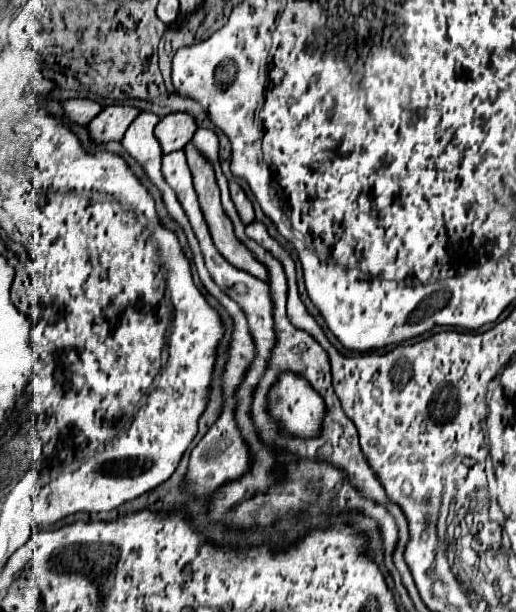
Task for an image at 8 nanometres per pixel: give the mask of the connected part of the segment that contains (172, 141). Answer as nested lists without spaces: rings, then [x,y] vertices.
[[[174,112],[160,120],[156,126],[156,138],[162,146],[164,154],[170,154],[174,150],[182,150],[198,130],[194,118],[186,112]]]

